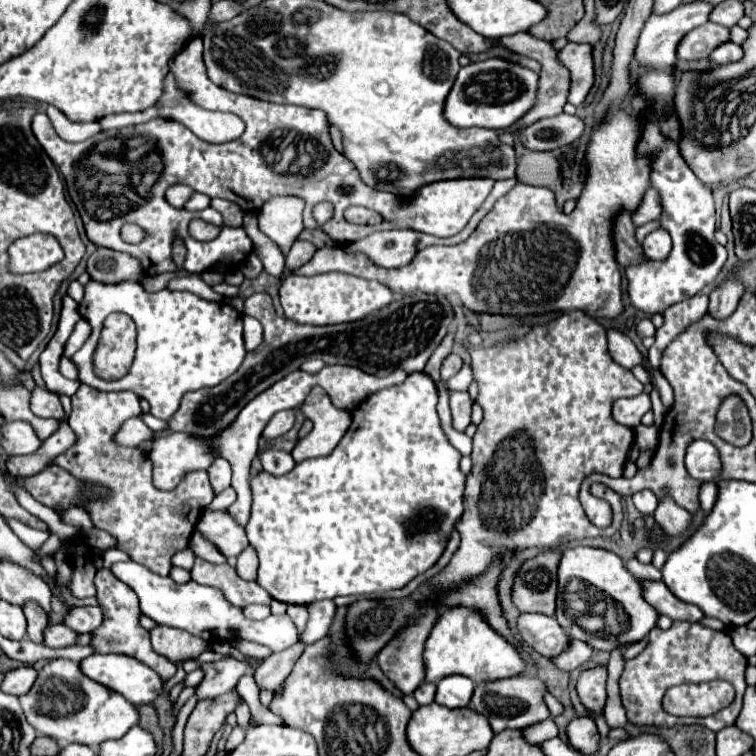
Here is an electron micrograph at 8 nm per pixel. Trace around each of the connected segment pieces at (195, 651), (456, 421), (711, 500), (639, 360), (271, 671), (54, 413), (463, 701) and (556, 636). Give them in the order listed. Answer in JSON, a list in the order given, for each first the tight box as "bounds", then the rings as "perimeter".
[{"bounds":[149,625,211,663],"perimeter":[[[155,625],[153,631],[149,631],[149,633],[151,633],[153,649],[173,663],[195,659],[199,653],[203,653],[211,647],[211,643],[203,643],[203,639],[199,639],[187,631],[179,631],[175,627]]]},{"bounds":[449,390,473,432],"perimeter":[[[449,390],[449,404],[451,417],[453,417],[453,429],[464,432],[465,427],[471,421],[471,405],[473,405],[473,401],[471,401],[469,393]]]},{"bounds":[699,482,717,513],"perimeter":[[[705,482],[699,492],[699,499],[701,499],[701,509],[705,513],[711,513],[713,505],[715,505],[715,499],[717,499],[717,487],[713,482]]]},{"bounds":[607,329,643,369],"perimeter":[[[609,329],[607,337],[609,337],[609,353],[619,365],[627,369],[633,369],[635,365],[643,365],[643,355],[627,335],[623,335],[617,329]]]},{"bounds":[255,643,305,691],"perimeter":[[[295,643],[293,647],[289,647],[287,651],[281,653],[273,653],[271,657],[267,657],[255,671],[255,681],[259,685],[259,689],[267,689],[267,691],[275,691],[291,673],[295,661],[301,657],[305,645],[303,643]]]},{"bounds":[31,387,63,421],"perimeter":[[[35,387],[31,395],[31,411],[39,417],[53,417],[57,421],[63,421],[63,407],[59,403],[59,397],[47,389]]]},{"bounds":[435,675,475,709],"perimeter":[[[449,675],[447,679],[441,679],[437,683],[437,695],[435,703],[457,709],[457,707],[467,707],[471,703],[475,683],[471,679],[463,679],[463,675]]]},{"bounds":[519,613,571,657],"perimeter":[[[523,613],[519,617],[519,633],[523,643],[531,645],[545,657],[557,657],[569,647],[571,637],[559,627],[555,617],[543,613]]]}]

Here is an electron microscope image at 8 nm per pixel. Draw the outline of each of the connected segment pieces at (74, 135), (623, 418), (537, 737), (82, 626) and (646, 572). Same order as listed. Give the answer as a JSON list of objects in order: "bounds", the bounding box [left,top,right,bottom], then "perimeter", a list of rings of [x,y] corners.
[{"bounds":[47,107,101,143],"perimeter":[[[49,107],[47,109],[47,115],[57,131],[57,135],[63,139],[63,141],[69,141],[69,143],[79,143],[79,141],[85,141],[93,135],[97,135],[101,131],[99,123],[73,123],[69,121],[67,117],[63,117],[61,111],[57,111],[55,107]]]},{"bounds":[613,393,651,429],"perimeter":[[[641,393],[635,399],[617,399],[613,405],[613,419],[635,429],[641,423],[641,415],[645,415],[649,409],[651,399],[647,393]]]},{"bounds":[523,719,559,743],"perimeter":[[[545,719],[545,721],[537,723],[537,725],[531,725],[531,727],[523,729],[525,739],[531,741],[531,743],[543,743],[547,739],[557,737],[557,733],[559,733],[559,729],[557,729],[557,725],[555,725],[553,719]]]},{"bounds":[65,607,103,633],"perimeter":[[[73,607],[67,617],[65,625],[79,633],[91,633],[103,623],[103,609],[99,607]]]},{"bounds":[625,559,661,581],"perimeter":[[[631,559],[631,561],[627,561],[627,565],[625,565],[627,569],[629,569],[629,573],[631,575],[635,575],[637,579],[649,579],[649,581],[661,581],[661,571],[659,569],[655,569],[651,563],[649,565],[643,565],[643,563],[639,563],[637,559]]]}]

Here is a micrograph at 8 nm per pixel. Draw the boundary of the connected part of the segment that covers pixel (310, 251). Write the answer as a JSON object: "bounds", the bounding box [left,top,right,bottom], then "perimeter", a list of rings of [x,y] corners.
{"bounds":[281,241,317,281],"perimeter":[[[295,241],[286,256],[285,271],[281,275],[281,281],[291,275],[295,269],[299,269],[305,261],[309,261],[315,255],[315,251],[317,251],[317,247],[313,247],[313,243],[309,243],[309,241]]]}

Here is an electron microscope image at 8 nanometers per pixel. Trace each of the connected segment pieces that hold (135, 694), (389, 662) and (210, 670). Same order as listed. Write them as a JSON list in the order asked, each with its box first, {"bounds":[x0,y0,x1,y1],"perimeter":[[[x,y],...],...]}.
[{"bounds":[81,653,165,705],"perimeter":[[[95,653],[95,655],[81,661],[81,671],[89,679],[93,679],[97,683],[103,683],[105,687],[121,693],[123,697],[127,697],[135,705],[155,701],[163,693],[163,685],[165,685],[165,681],[155,671],[151,671],[151,667],[147,667],[145,663],[139,663],[137,659],[133,659],[129,655],[101,655],[101,653]]]},{"bounds":[377,607,437,695],"perimeter":[[[427,607],[421,611],[417,625],[411,625],[407,629],[401,629],[399,635],[395,639],[391,639],[391,643],[385,645],[385,649],[379,653],[377,663],[381,667],[381,671],[389,677],[389,681],[393,681],[393,685],[403,693],[403,695],[413,695],[415,687],[419,687],[419,683],[423,683],[425,679],[425,667],[423,667],[423,649],[425,649],[425,641],[431,633],[433,623],[437,621],[437,611]]]},{"bounds":[197,657,251,699],"perimeter":[[[227,657],[217,663],[205,663],[201,667],[205,669],[205,679],[197,687],[199,699],[209,699],[233,691],[237,681],[251,669],[249,661],[239,661],[235,657]]]}]

